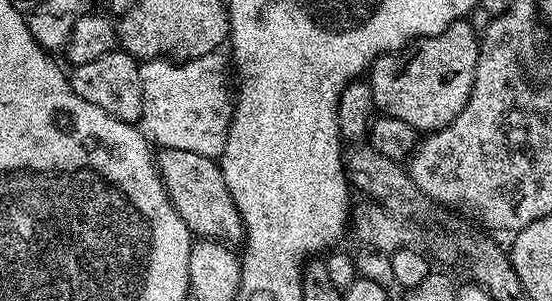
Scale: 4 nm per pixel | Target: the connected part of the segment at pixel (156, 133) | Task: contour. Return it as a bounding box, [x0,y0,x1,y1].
[140,51,233,157]

